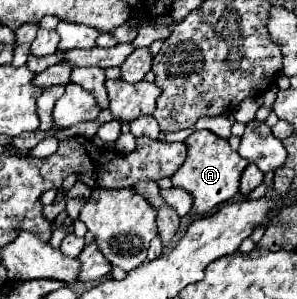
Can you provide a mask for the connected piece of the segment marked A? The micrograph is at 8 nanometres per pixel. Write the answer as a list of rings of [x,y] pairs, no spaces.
[[[195,131],[189,135],[187,143],[187,159],[171,177],[173,187],[181,187],[193,195],[193,211],[195,213],[209,213],[217,205],[229,201],[239,191],[239,179],[245,167],[249,165],[247,159],[239,157],[227,143],[227,139],[217,137],[211,131]]]

